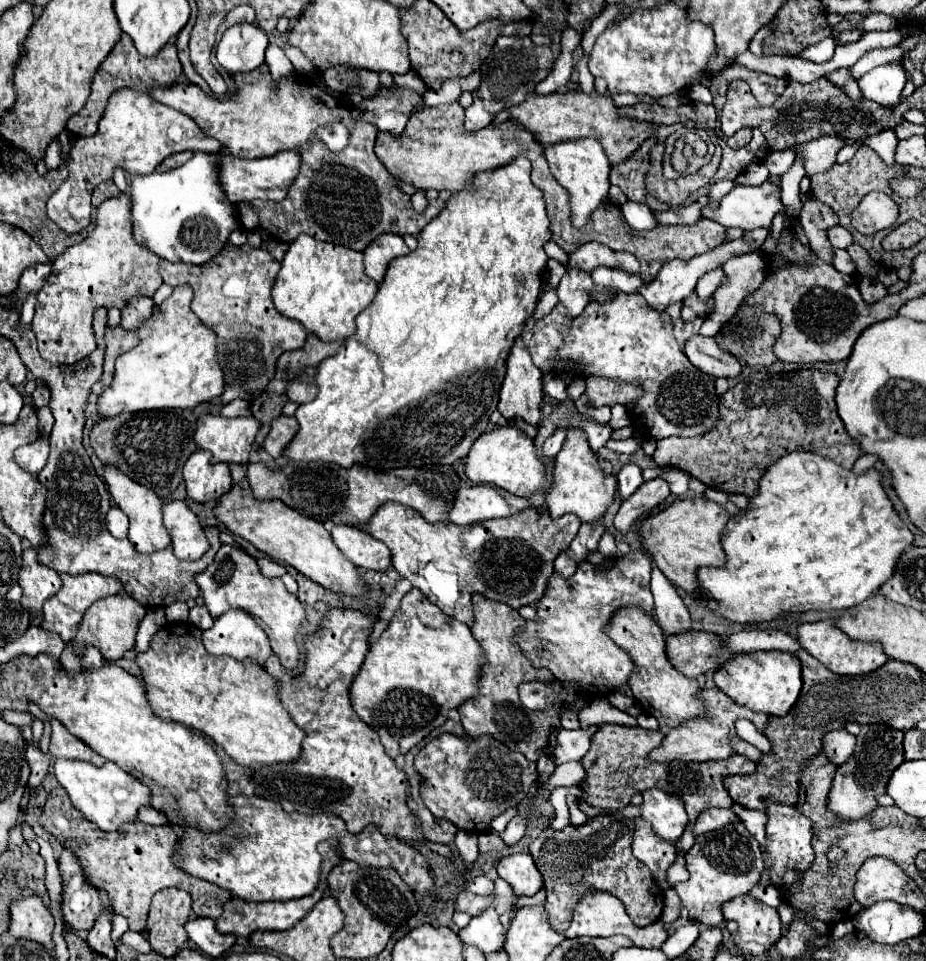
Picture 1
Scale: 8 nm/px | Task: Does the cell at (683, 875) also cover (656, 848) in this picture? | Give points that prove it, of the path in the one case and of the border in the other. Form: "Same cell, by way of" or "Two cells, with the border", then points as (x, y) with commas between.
Two cells, with the border (672, 886), (667, 881), (667, 871), (669, 870), (669, 867), (671, 867), (671, 865), (673, 865), (673, 863), (675, 862), (678, 850)

